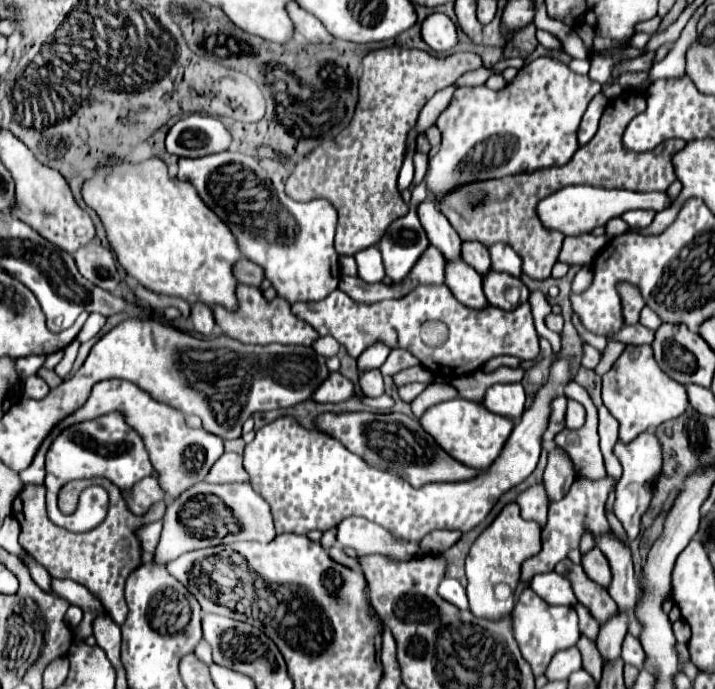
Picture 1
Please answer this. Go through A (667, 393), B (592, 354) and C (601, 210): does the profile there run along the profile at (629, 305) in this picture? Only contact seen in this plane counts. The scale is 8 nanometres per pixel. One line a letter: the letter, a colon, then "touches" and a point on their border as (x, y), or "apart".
A: apart
B: apart
C: apart

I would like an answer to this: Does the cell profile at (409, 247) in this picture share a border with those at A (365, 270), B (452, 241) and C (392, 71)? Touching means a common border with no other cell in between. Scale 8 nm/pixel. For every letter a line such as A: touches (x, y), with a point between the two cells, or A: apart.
A: touches (381, 260)
B: touches (420, 221)
C: touches (392, 221)

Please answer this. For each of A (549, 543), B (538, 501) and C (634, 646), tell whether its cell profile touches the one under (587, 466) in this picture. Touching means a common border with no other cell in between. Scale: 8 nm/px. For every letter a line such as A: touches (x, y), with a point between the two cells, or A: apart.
A: touches (590, 479)
B: apart
C: apart

